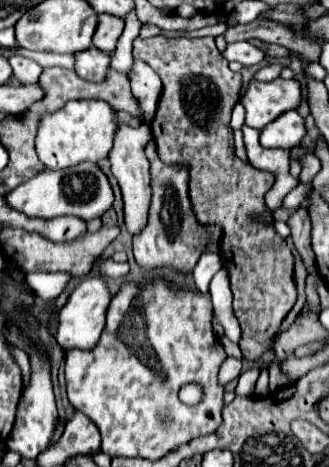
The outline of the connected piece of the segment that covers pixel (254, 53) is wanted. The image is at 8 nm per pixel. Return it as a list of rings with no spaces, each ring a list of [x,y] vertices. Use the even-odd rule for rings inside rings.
[[[238,41],[226,47],[224,57],[228,61],[240,61],[242,65],[258,65],[266,59],[266,53],[248,41]]]

